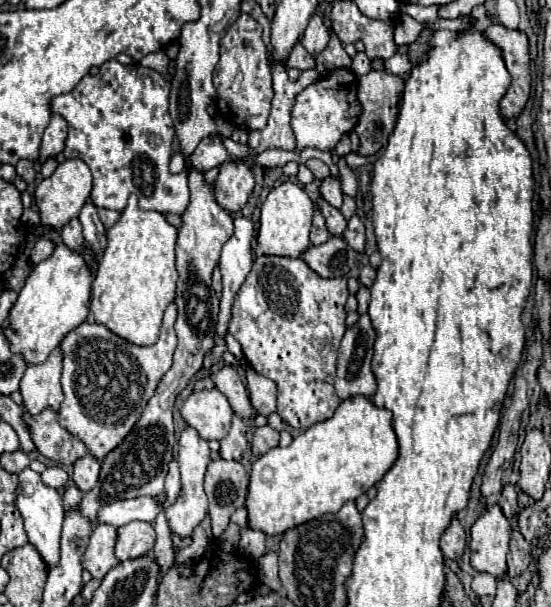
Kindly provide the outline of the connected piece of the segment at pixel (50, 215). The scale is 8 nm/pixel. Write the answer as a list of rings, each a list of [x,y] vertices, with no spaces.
[[[65,159],[63,163],[59,163],[55,173],[43,179],[35,189],[35,203],[41,213],[41,223],[59,231],[63,225],[67,225],[73,217],[79,215],[89,195],[91,195],[91,171],[87,163],[81,159]]]

